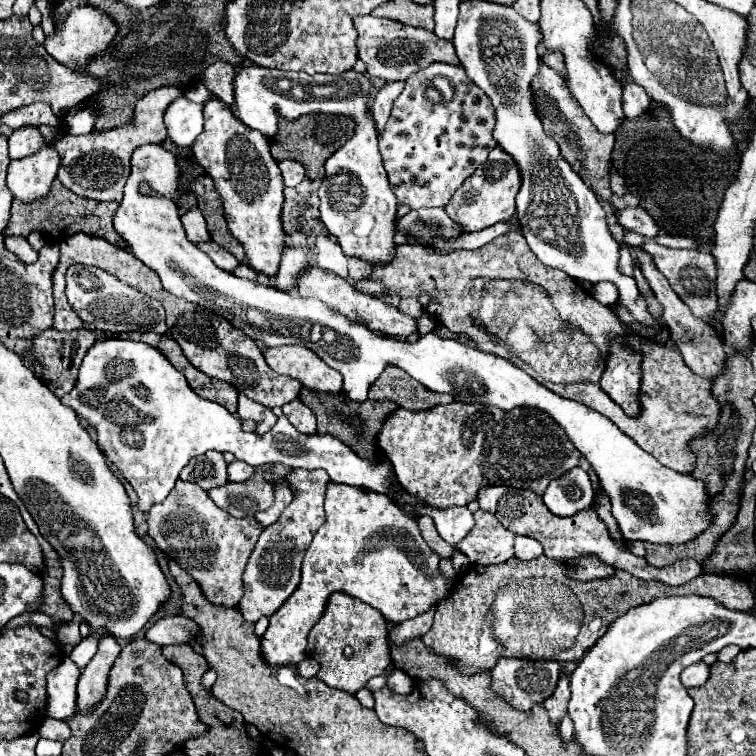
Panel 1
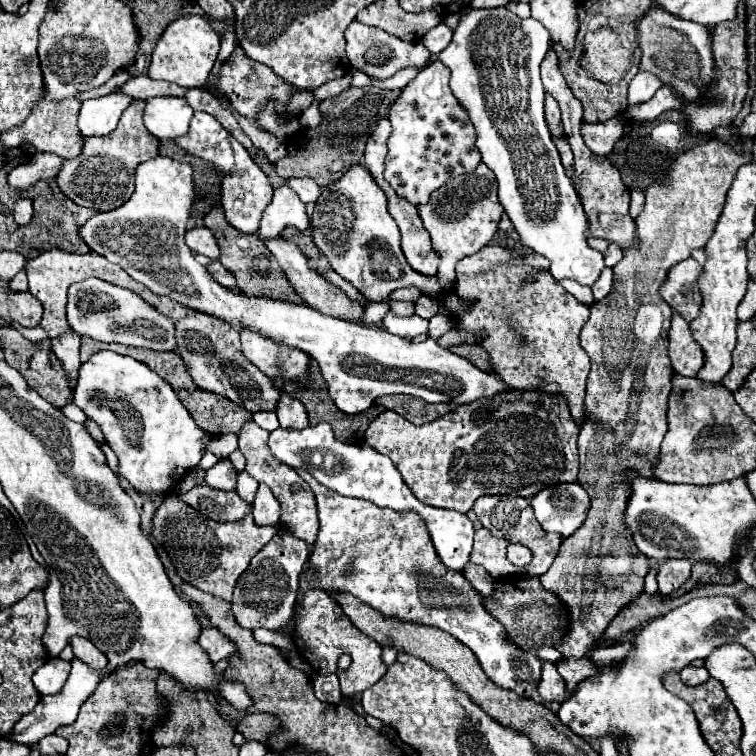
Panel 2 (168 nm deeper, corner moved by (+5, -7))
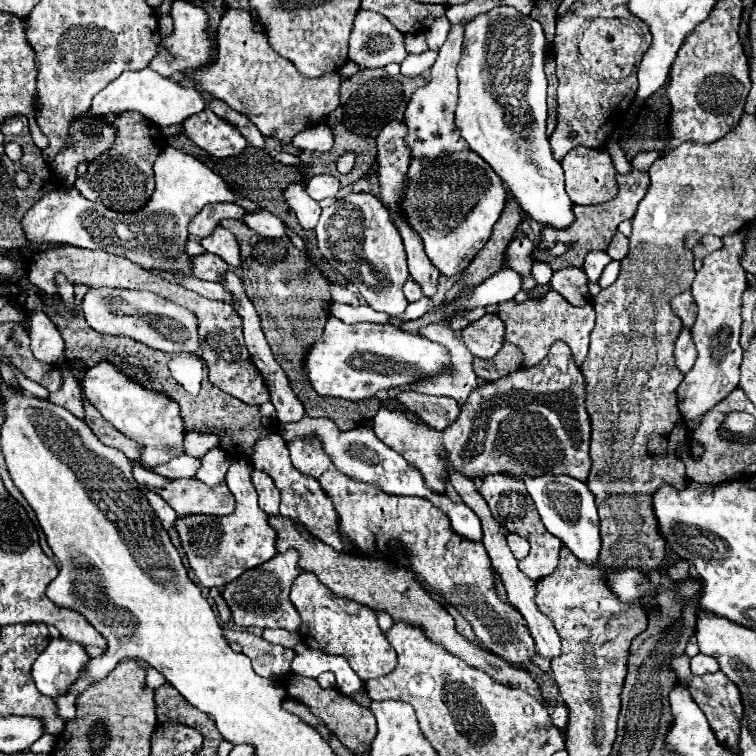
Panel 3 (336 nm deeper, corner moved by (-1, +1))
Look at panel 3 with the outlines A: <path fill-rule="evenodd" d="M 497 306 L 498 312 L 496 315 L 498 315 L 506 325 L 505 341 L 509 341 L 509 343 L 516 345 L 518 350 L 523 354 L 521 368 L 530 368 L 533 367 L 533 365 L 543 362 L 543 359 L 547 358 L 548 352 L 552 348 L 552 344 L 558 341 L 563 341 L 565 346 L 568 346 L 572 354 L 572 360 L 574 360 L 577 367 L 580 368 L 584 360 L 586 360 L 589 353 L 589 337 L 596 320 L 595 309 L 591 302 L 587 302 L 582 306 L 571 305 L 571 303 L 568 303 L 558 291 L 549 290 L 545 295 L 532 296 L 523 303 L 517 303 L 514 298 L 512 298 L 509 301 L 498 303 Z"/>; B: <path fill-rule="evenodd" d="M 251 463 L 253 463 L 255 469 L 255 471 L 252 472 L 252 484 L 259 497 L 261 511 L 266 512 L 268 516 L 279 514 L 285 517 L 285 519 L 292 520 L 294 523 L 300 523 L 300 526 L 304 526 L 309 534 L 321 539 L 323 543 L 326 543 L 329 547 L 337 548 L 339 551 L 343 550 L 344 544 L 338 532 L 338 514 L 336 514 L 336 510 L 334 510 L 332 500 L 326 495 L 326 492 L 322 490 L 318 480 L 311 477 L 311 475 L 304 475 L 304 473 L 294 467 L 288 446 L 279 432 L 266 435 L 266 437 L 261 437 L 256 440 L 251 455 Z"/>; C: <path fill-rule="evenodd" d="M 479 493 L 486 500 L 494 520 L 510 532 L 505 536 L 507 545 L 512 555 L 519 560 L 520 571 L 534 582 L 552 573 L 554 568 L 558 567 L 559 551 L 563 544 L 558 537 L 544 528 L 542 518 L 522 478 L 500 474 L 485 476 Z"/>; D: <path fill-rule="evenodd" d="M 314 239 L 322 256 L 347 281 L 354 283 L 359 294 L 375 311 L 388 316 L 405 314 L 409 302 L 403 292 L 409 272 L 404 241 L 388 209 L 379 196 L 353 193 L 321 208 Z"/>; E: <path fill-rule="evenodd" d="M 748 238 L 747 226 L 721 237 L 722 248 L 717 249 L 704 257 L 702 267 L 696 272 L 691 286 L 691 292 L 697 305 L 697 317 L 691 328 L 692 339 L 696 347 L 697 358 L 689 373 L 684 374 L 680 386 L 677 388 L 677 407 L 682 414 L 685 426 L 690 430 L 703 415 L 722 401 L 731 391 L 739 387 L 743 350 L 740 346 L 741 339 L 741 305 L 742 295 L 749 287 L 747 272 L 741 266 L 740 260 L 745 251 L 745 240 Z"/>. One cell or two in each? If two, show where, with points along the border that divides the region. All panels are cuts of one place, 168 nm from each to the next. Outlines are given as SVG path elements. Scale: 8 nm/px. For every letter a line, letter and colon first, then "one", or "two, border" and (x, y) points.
A: one
B: two, border (255, 470), (262, 470), (275, 484), (280, 495), (279, 513)
C: two, border (510, 533), (515, 532), (528, 543), (528, 552), (519, 560)
D: one
E: one

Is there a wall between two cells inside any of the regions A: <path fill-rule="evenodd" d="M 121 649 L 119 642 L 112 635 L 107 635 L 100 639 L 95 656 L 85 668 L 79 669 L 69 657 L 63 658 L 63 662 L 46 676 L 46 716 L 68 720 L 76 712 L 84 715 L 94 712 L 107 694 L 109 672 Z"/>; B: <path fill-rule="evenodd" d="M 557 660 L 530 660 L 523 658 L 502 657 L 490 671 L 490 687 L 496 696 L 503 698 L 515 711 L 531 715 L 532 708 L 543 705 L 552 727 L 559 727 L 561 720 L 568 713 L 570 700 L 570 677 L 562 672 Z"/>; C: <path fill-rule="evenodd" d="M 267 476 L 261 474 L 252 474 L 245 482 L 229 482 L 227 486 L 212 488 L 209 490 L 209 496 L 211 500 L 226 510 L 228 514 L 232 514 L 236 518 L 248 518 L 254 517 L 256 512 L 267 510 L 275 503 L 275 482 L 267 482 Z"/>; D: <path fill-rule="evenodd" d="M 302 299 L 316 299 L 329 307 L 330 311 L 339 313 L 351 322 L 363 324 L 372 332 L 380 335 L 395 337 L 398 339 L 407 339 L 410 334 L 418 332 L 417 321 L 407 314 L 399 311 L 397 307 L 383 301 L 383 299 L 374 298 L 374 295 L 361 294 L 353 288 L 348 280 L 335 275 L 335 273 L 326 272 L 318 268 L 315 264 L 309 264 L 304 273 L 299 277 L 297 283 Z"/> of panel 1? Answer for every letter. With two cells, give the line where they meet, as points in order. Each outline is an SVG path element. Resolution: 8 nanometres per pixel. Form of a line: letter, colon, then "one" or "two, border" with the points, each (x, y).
A: two, border (81, 669), (76, 684), (76, 711)
B: two, border (562, 672), (558, 678), (557, 686), (543, 704)
C: one
D: one

